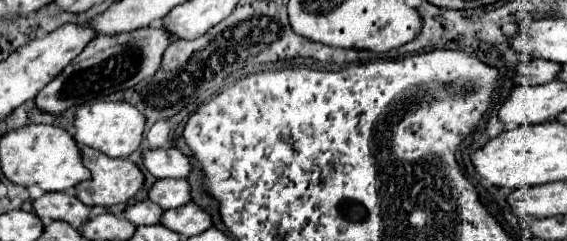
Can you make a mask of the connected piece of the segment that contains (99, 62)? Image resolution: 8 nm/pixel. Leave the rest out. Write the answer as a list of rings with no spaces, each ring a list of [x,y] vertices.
[[[140,28],[128,34],[118,36],[96,36],[92,42],[86,44],[84,52],[78,54],[40,94],[34,98],[34,104],[40,112],[48,114],[62,114],[72,106],[84,106],[96,100],[102,100],[114,92],[128,90],[138,82],[150,78],[158,66],[160,58],[170,44],[170,36],[164,28]]]

